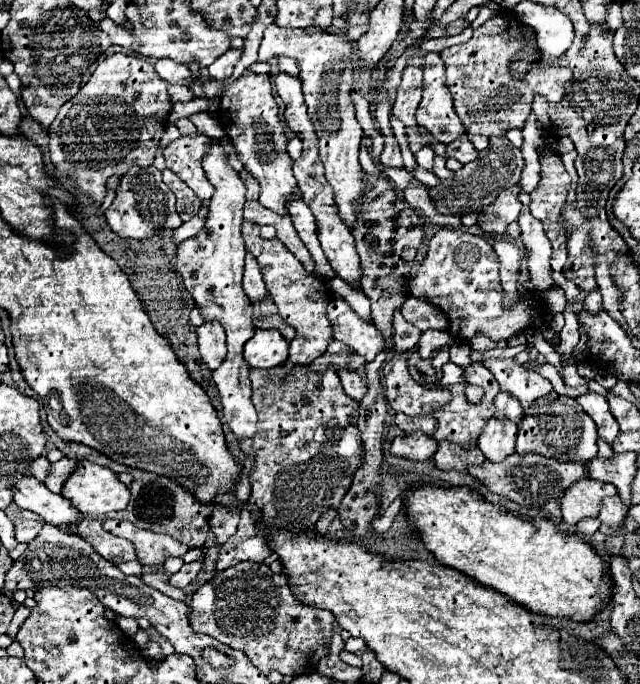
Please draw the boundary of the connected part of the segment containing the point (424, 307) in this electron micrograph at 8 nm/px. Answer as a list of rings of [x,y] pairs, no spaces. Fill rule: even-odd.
[[[409,296],[405,300],[405,304],[401,306],[401,314],[407,322],[417,326],[421,332],[425,332],[425,330],[447,330],[449,328],[449,320],[441,308],[433,306],[431,302],[419,300],[415,296]]]

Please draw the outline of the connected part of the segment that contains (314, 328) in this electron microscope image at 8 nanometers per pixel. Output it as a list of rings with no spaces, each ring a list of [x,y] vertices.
[[[243,222],[243,238],[247,252],[257,260],[263,280],[267,284],[267,290],[281,310],[281,316],[287,324],[291,324],[297,332],[297,336],[291,340],[289,346],[289,360],[293,364],[309,364],[317,356],[325,354],[327,346],[333,340],[331,324],[327,318],[327,306],[331,302],[331,290],[327,288],[327,282],[319,276],[305,270],[305,266],[295,258],[291,250],[285,248],[285,244],[275,236],[271,240],[265,240],[259,236],[259,224],[255,222]]]

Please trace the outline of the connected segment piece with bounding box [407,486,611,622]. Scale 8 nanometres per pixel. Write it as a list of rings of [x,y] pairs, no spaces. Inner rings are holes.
[[[421,486],[407,496],[407,516],[417,526],[425,548],[435,554],[435,558],[451,566],[479,584],[489,586],[517,604],[529,608],[531,612],[571,618],[579,622],[591,620],[599,610],[603,610],[605,602],[611,596],[611,584],[605,576],[603,560],[597,552],[577,536],[563,534],[555,530],[555,524],[545,518],[521,518],[515,514],[505,512],[501,506],[485,502],[475,490],[463,488],[435,488],[435,486]]]

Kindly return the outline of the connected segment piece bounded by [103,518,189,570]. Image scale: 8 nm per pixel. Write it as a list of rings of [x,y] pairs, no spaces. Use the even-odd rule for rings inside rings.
[[[105,518],[103,520],[105,530],[113,532],[119,538],[129,538],[133,542],[133,546],[137,548],[137,560],[143,566],[149,566],[153,570],[161,568],[165,564],[167,558],[171,556],[183,556],[189,548],[175,540],[169,534],[157,534],[157,532],[147,532],[137,528],[135,524],[129,524],[127,520],[111,520]]]

